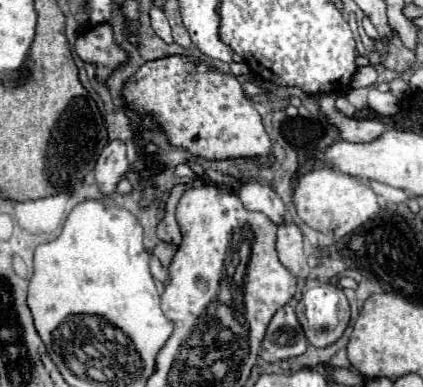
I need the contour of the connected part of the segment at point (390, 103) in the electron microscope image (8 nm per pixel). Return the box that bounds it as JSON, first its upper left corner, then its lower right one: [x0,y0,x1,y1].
[369,89,399,115]

